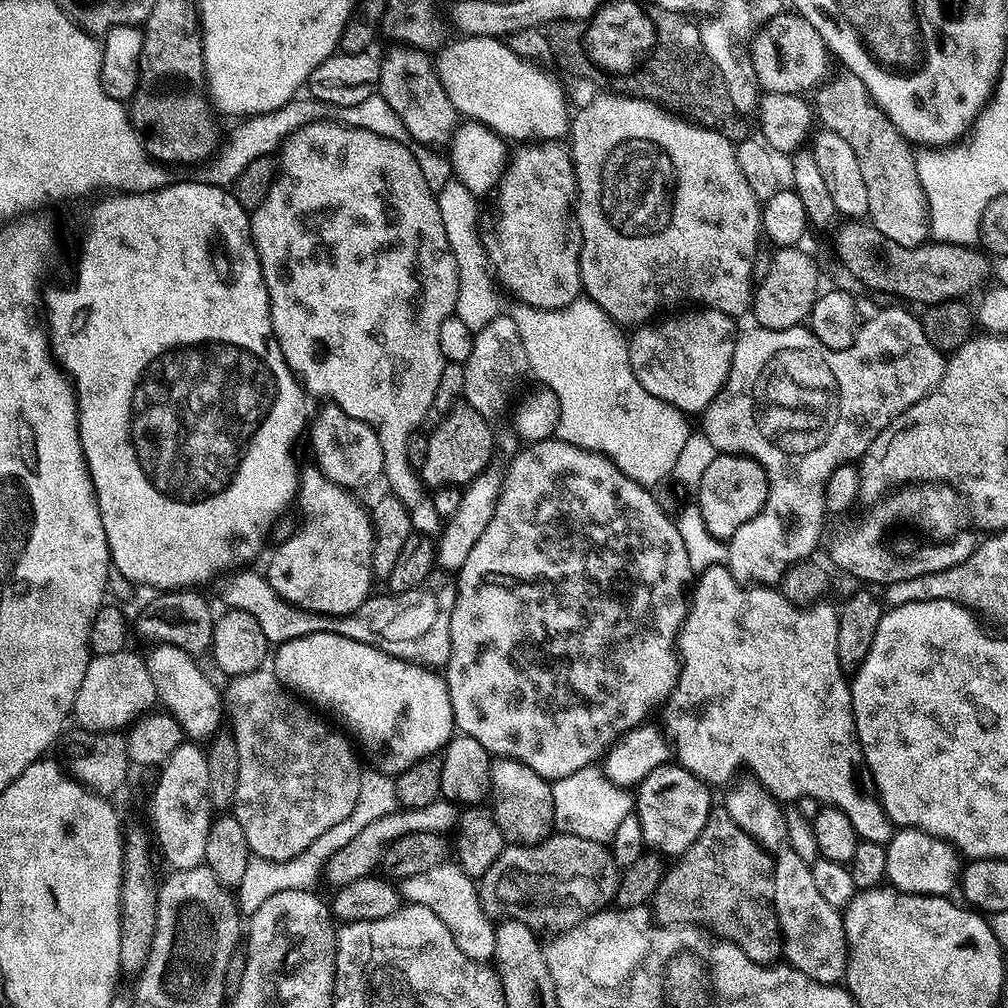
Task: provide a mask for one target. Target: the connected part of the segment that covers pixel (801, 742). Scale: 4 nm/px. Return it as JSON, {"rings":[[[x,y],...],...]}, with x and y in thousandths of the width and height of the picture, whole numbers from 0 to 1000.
{"rings":[[[717,559],[704,561],[695,571],[693,568],[692,574],[685,587],[683,611],[680,613],[678,621],[675,622],[673,632],[673,650],[677,656],[675,671],[671,674],[669,685],[664,688],[657,702],[660,718],[658,718],[658,721],[669,739],[670,753],[681,764],[685,764],[692,773],[698,775],[699,778],[711,780],[710,778],[719,777],[718,779],[721,779],[731,769],[731,767],[729,768],[730,762],[738,757],[745,763],[743,765],[749,772],[758,778],[773,795],[789,796],[794,790],[803,789],[805,792],[812,794],[814,799],[835,804],[835,808],[839,808],[839,812],[843,812],[843,816],[846,817],[853,833],[862,833],[880,839],[885,834],[887,824],[885,813],[882,812],[876,799],[864,785],[861,785],[862,787],[857,786],[856,780],[853,779],[853,770],[849,767],[851,764],[854,765],[855,762],[853,734],[849,730],[849,717],[845,707],[843,675],[831,657],[829,642],[831,625],[832,610],[830,604],[828,602],[825,604],[821,597],[794,603],[791,599],[785,599],[769,582],[739,581],[733,575],[729,575],[724,564]]]}

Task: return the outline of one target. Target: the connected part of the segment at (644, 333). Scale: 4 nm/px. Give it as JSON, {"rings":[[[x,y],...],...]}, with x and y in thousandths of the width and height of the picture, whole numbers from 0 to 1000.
{"rings":[[[697,304],[679,309],[687,310],[667,313],[664,317],[652,316],[650,319],[640,319],[628,328],[631,330],[623,337],[625,363],[629,367],[629,375],[633,375],[633,379],[637,379],[640,387],[649,391],[649,395],[657,395],[657,399],[669,403],[680,411],[688,411],[687,409],[694,411],[704,403],[704,399],[722,378],[724,359],[728,355],[728,343],[732,336],[731,318],[718,310]]]}

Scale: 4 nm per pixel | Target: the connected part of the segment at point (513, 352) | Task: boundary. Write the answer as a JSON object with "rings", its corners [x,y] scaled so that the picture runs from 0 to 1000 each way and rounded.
{"rings":[[[495,313],[472,330],[466,355],[459,362],[459,396],[463,404],[491,417],[503,405],[508,391],[525,368],[522,345],[507,313]]]}

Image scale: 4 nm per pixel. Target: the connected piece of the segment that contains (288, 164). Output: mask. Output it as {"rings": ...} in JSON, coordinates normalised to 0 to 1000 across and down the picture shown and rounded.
{"rings":[[[332,117],[318,118],[300,125],[294,131],[288,132],[276,147],[274,177],[270,180],[260,204],[249,207],[248,233],[256,252],[256,260],[260,264],[260,276],[264,280],[268,300],[270,326],[280,347],[280,355],[284,355],[288,367],[298,378],[303,390],[310,392],[311,389],[313,393],[321,393],[319,395],[334,401],[343,411],[347,411],[347,414],[370,425],[379,442],[379,472],[382,477],[385,475],[384,487],[393,492],[399,502],[403,502],[410,529],[432,533],[438,523],[438,511],[437,512],[428,490],[425,489],[428,487],[417,475],[416,467],[409,464],[407,454],[403,454],[403,438],[407,438],[407,431],[415,428],[424,418],[431,391],[435,388],[435,378],[438,375],[442,358],[438,345],[435,344],[435,330],[438,319],[442,319],[442,315],[452,309],[454,264],[450,260],[446,240],[442,240],[442,227],[438,224],[438,212],[435,208],[433,191],[423,185],[414,152],[405,147],[407,146],[404,142],[379,136],[378,133],[367,132],[365,129],[348,127]]]}

